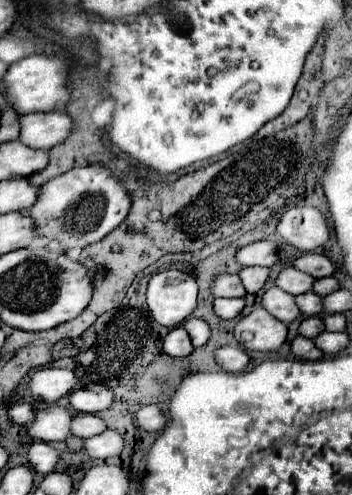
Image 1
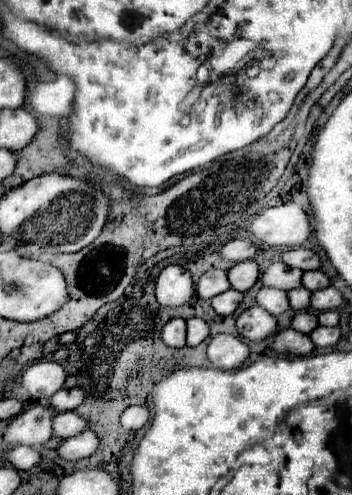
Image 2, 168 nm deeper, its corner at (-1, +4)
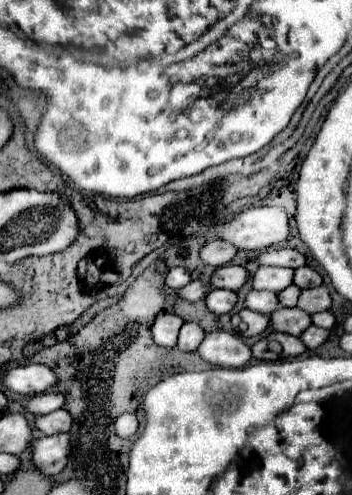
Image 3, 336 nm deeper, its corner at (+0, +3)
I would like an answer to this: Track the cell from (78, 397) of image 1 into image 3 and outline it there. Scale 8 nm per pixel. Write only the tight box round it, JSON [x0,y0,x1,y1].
[25,393,65,415]

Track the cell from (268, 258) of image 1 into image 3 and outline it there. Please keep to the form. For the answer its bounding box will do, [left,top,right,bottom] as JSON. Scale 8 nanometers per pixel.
[201,241,237,267]

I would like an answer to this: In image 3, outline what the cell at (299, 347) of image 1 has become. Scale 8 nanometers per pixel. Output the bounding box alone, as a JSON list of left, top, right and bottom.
[251,331,307,359]

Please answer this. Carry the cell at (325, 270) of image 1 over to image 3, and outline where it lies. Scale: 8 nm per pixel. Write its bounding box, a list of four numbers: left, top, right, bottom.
[259,249,307,269]

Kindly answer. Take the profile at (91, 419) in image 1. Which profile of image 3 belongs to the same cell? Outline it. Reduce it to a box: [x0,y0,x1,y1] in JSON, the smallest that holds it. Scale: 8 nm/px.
[35,411,73,435]

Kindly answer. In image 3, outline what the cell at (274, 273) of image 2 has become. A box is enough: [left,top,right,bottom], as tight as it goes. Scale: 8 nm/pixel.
[253,267,293,293]

